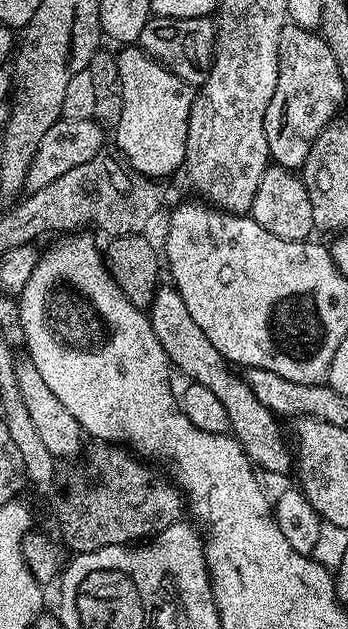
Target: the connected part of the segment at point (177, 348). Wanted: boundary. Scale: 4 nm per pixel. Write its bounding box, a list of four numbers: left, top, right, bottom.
[147,284,295,473]

